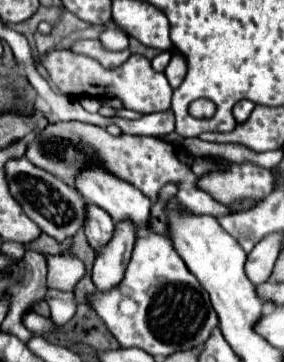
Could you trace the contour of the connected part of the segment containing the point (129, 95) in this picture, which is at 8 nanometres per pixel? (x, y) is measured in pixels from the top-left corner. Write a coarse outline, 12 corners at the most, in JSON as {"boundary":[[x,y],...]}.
{"boundary":[[71,50],[41,64],[67,96],[95,90],[125,108],[151,114],[171,108],[165,74],[132,54],[109,70]]}

